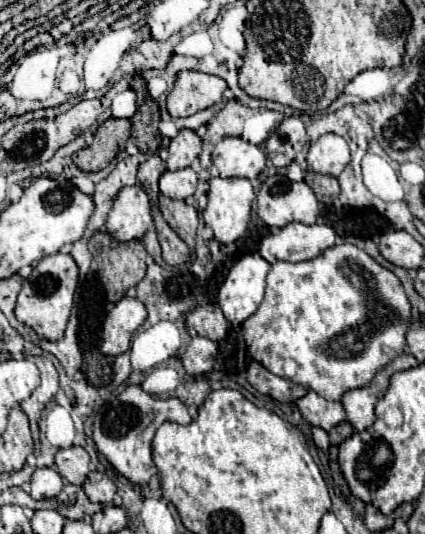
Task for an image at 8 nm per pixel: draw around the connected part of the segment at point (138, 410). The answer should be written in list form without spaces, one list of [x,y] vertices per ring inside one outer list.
[[[128,385],[118,397],[110,399],[96,413],[94,443],[118,473],[122,473],[136,485],[146,485],[156,473],[156,467],[152,463],[152,437],[158,425],[162,425],[166,419],[176,419],[176,423],[180,425],[188,425],[192,421],[188,407],[180,399],[158,399],[142,391],[140,385]]]

